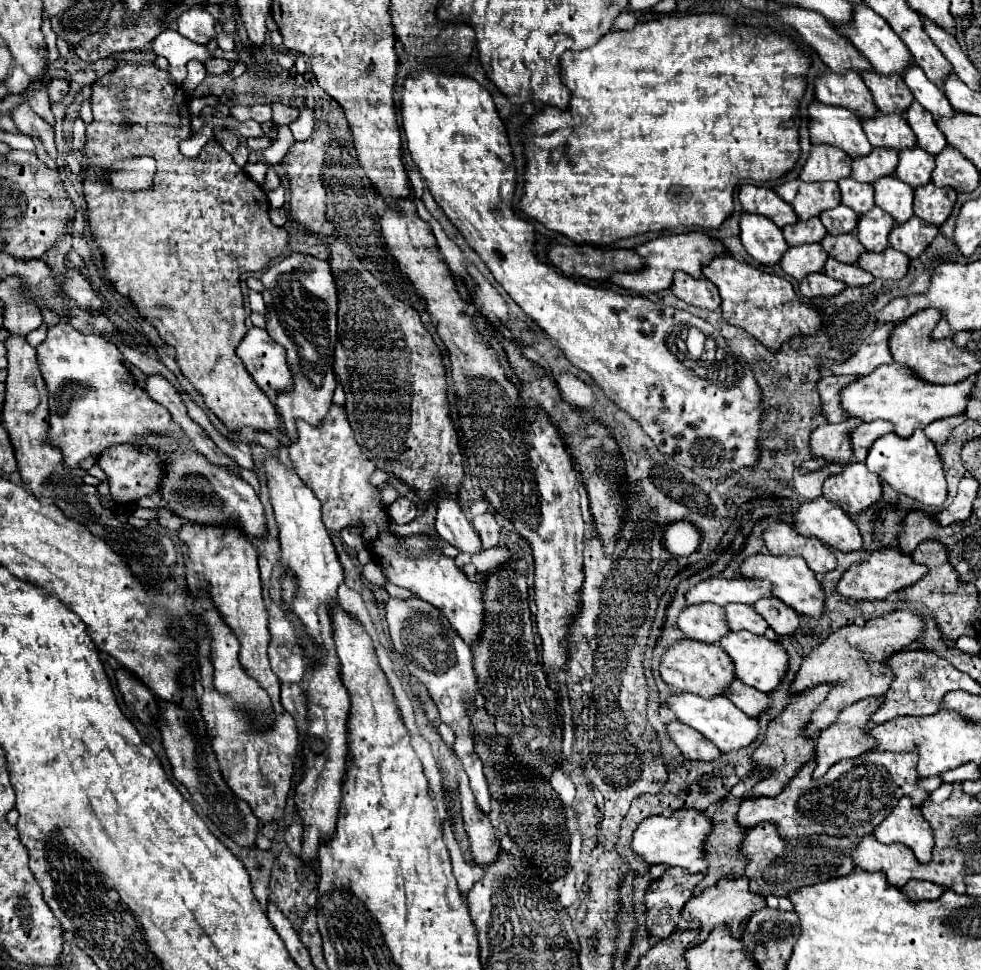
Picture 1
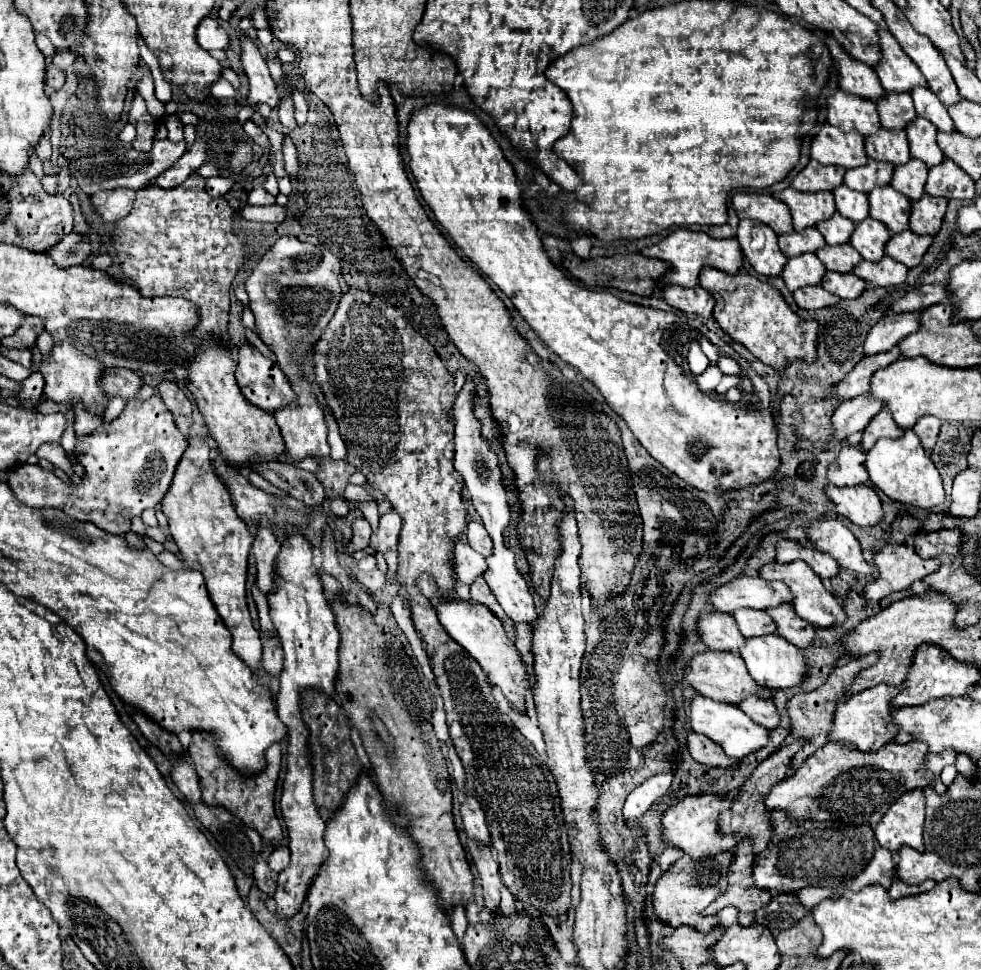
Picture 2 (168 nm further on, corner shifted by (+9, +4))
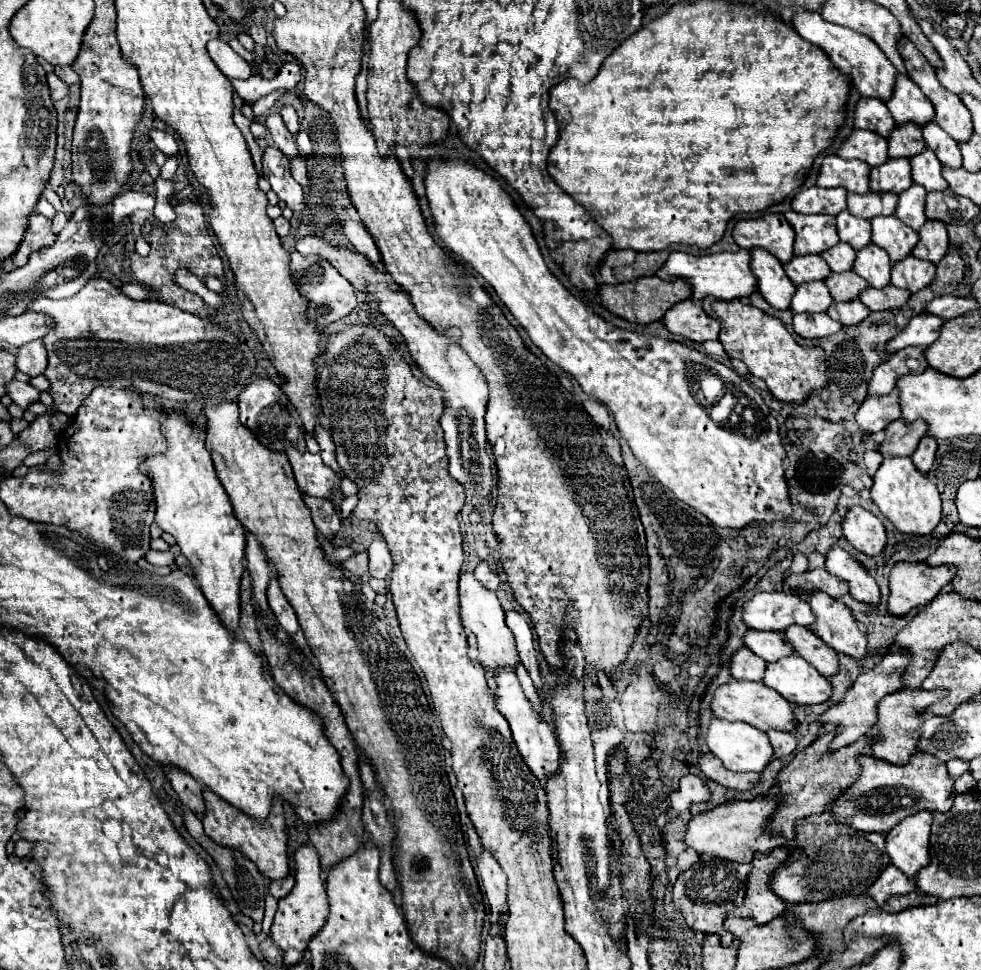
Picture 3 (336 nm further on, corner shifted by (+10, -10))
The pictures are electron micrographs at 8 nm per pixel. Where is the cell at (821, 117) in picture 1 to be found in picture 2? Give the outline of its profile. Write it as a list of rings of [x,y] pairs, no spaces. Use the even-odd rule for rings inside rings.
[[[824,124],[820,134],[812,138],[812,158],[824,166],[842,166],[846,170],[868,162],[864,152],[864,136],[858,132],[844,134],[840,128]]]

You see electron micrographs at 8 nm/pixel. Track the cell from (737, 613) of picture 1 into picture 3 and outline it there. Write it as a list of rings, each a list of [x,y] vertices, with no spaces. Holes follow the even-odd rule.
[[[747,630],[743,636],[743,644],[765,662],[777,662],[779,658],[793,654],[793,648],[787,644],[783,632]]]

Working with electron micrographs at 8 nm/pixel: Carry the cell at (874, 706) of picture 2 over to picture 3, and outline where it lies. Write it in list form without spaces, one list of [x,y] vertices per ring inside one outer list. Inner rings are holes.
[[[899,690],[893,694],[887,694],[885,700],[881,700],[877,704],[877,724],[873,728],[873,732],[867,736],[871,740],[871,756],[879,758],[879,760],[887,760],[891,764],[905,764],[909,760],[909,756],[915,752],[915,744],[917,744],[917,736],[921,732],[921,712],[923,708],[931,706],[935,700],[939,700],[941,696],[945,696],[945,690]]]

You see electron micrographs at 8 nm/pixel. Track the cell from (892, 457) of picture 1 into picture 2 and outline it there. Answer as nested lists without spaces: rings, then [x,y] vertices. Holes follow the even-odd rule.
[[[906,430],[902,438],[890,440],[880,438],[874,448],[866,454],[866,470],[870,474],[870,480],[876,488],[880,488],[888,498],[900,504],[910,504],[916,508],[932,508],[938,504],[944,504],[944,488],[942,478],[922,448],[918,436],[912,430]]]

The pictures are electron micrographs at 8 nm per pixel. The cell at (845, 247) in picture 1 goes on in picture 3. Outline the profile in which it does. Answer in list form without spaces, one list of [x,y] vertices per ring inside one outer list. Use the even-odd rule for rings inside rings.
[[[847,270],[847,272],[831,272],[831,276],[825,278],[825,284],[827,284],[833,300],[837,300],[837,302],[853,300],[853,298],[859,296],[861,290],[865,290],[869,286],[853,270]]]

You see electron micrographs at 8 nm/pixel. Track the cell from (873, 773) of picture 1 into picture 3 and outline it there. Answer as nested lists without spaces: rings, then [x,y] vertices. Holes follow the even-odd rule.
[[[915,752],[909,764],[895,766],[885,760],[875,760],[873,756],[859,756],[861,774],[859,778],[841,792],[833,802],[831,814],[839,824],[857,828],[859,832],[881,832],[887,834],[905,816],[919,810],[947,812],[953,804],[953,780],[947,776],[945,762],[929,756],[927,752]]]

